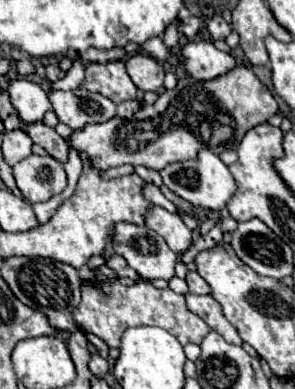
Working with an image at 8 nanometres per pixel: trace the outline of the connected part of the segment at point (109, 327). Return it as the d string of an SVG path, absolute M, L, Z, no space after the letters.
M91 269L89 277L83 279L81 303L75 309L73 319L83 333L97 335L109 347L119 347L123 331L137 325L157 325L169 331L171 335L175 335L181 345L187 345L187 343L199 345L203 337L211 331L211 327L201 317L197 317L187 309L185 297L171 291L169 287L157 289L151 283L135 283L133 287L125 287L99 275L101 275L99 269Z

